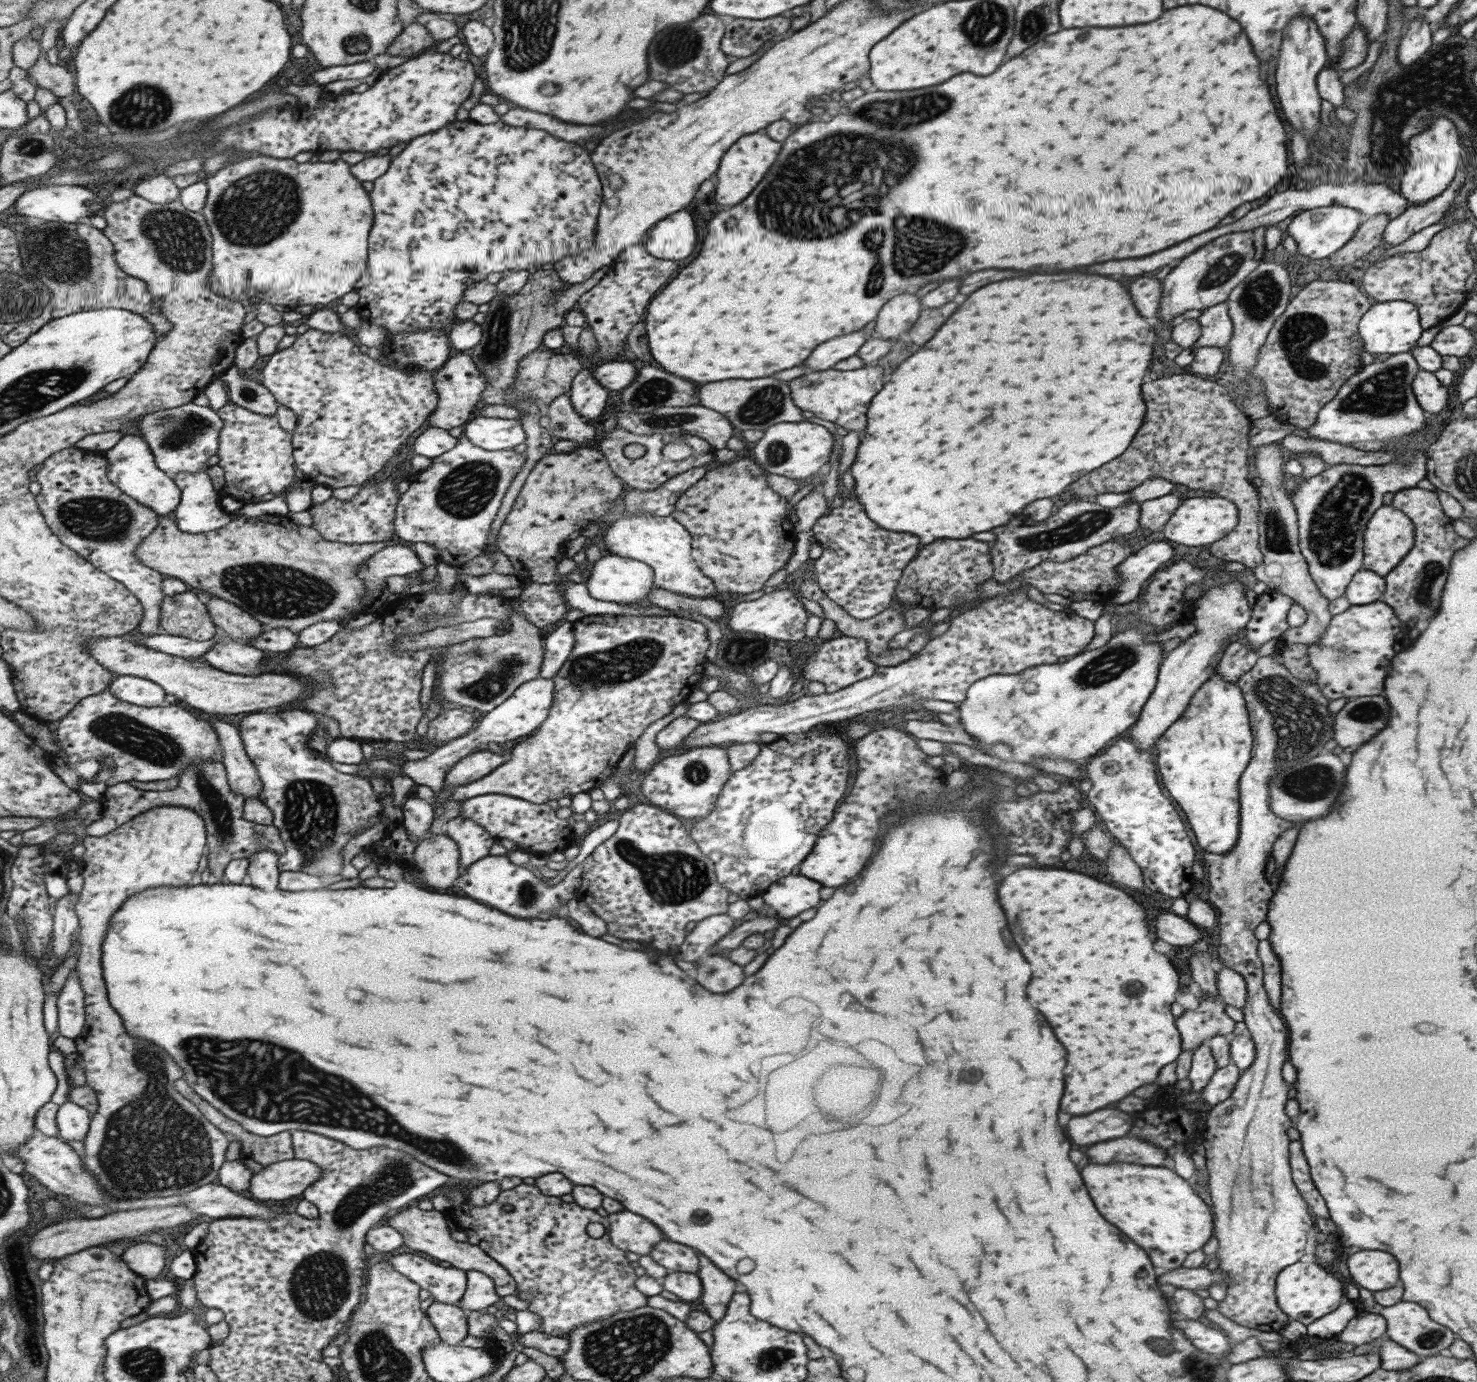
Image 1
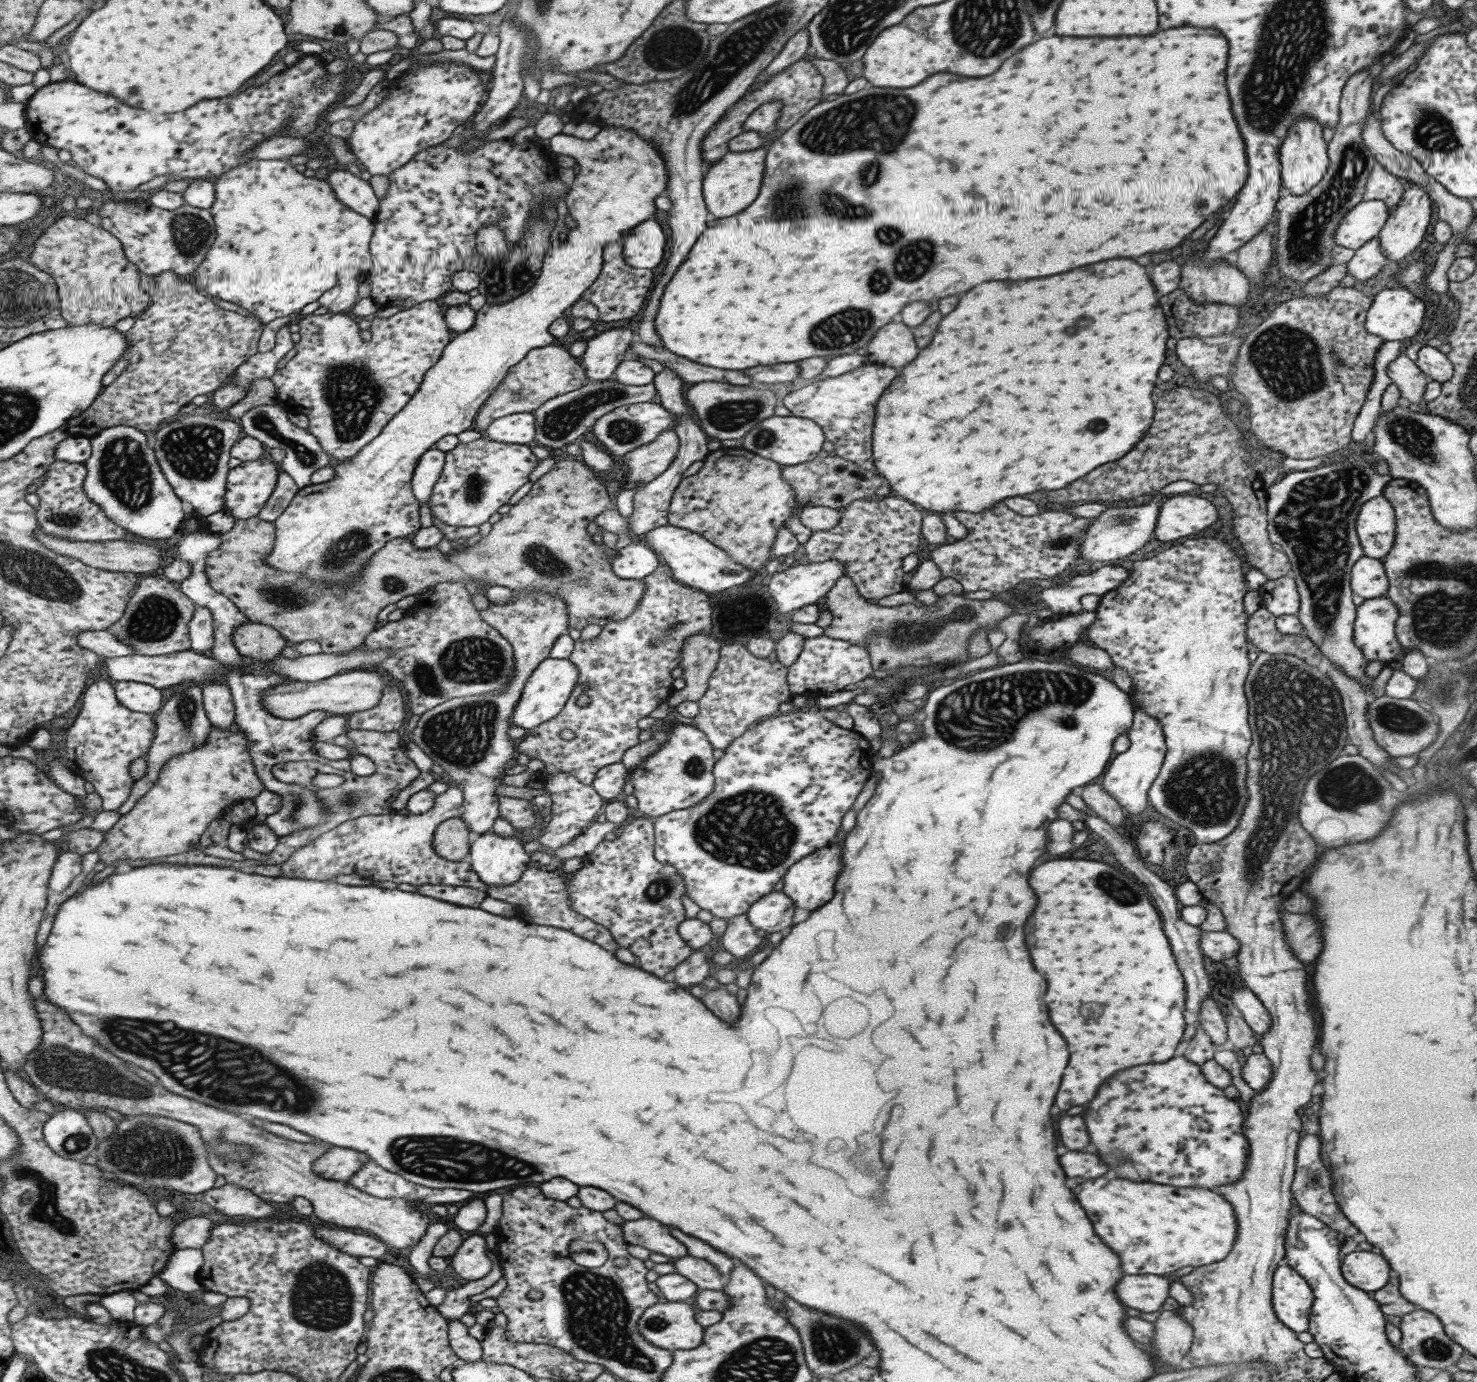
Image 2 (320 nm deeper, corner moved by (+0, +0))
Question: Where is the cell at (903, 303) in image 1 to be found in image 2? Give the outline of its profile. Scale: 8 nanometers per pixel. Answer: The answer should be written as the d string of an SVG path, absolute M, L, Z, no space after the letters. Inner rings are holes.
M896 318L877 330L866 349L870 364L891 368L905 366L917 356L911 330Z

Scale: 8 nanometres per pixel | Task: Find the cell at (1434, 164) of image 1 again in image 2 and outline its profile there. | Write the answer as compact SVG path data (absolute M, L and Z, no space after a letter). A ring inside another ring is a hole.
M1411 185L1403 191L1402 199L1389 210L1385 224L1376 236L1379 241L1379 248L1388 261L1395 261L1402 264L1403 258L1409 256L1415 247L1423 240L1423 233L1429 226L1431 218L1431 201L1422 186Z

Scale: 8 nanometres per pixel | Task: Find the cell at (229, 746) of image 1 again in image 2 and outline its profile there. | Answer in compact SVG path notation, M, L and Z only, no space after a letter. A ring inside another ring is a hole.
M207 681L202 688L204 706L213 725L228 729L236 722L236 706L231 687L222 681Z

